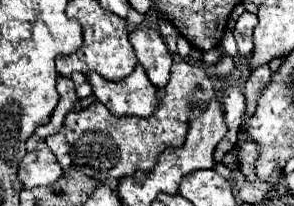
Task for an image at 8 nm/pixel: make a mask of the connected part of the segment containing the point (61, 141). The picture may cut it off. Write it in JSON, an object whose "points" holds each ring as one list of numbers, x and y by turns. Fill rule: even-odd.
{"points":[[59,131,57,135,49,135,49,139,45,141,49,145,49,149,55,153,57,161,61,163,63,169,67,169,71,165,71,157,69,157,69,145,67,145,67,139,65,135]]}

